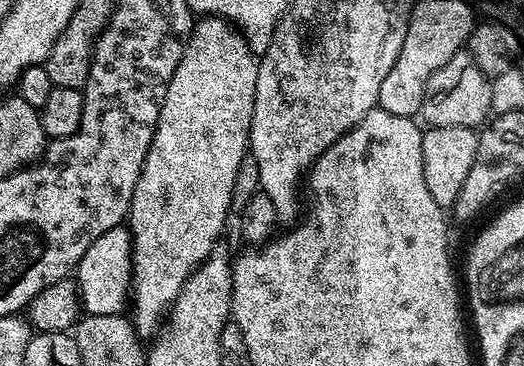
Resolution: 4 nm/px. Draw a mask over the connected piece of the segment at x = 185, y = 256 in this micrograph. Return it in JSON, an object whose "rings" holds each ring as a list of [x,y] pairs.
{"rings":[[[204,16],[195,23],[182,45],[182,57],[166,87],[166,93],[160,106],[160,114],[156,122],[154,137],[150,143],[148,154],[144,158],[144,166],[140,170],[140,178],[136,182],[136,190],[132,194],[128,227],[130,229],[130,298],[128,316],[139,337],[153,337],[162,327],[164,317],[170,311],[171,304],[180,294],[188,277],[206,261],[210,252],[219,241],[218,234],[226,224],[226,215],[231,215],[230,199],[234,193],[236,170],[240,170],[240,162],[250,147],[250,127],[252,126],[252,106],[256,102],[256,78],[258,77],[259,57],[250,51],[248,42],[241,32],[228,20],[221,16]]]}

